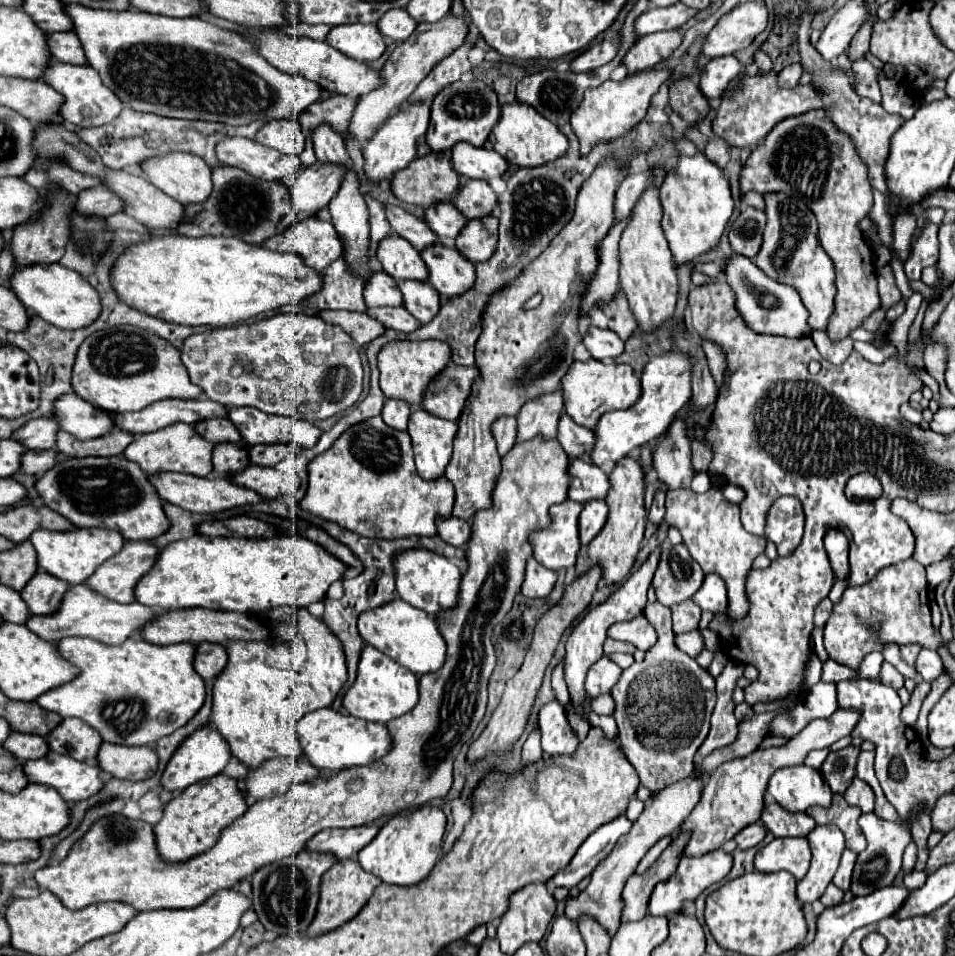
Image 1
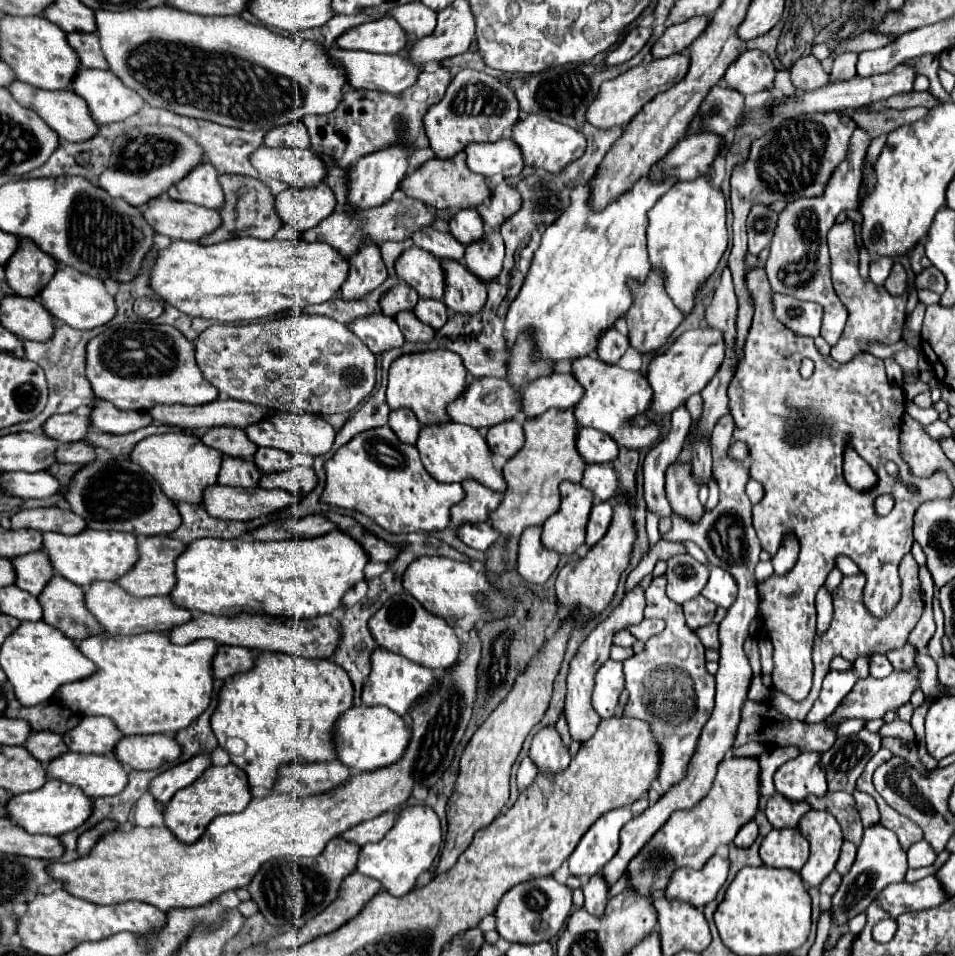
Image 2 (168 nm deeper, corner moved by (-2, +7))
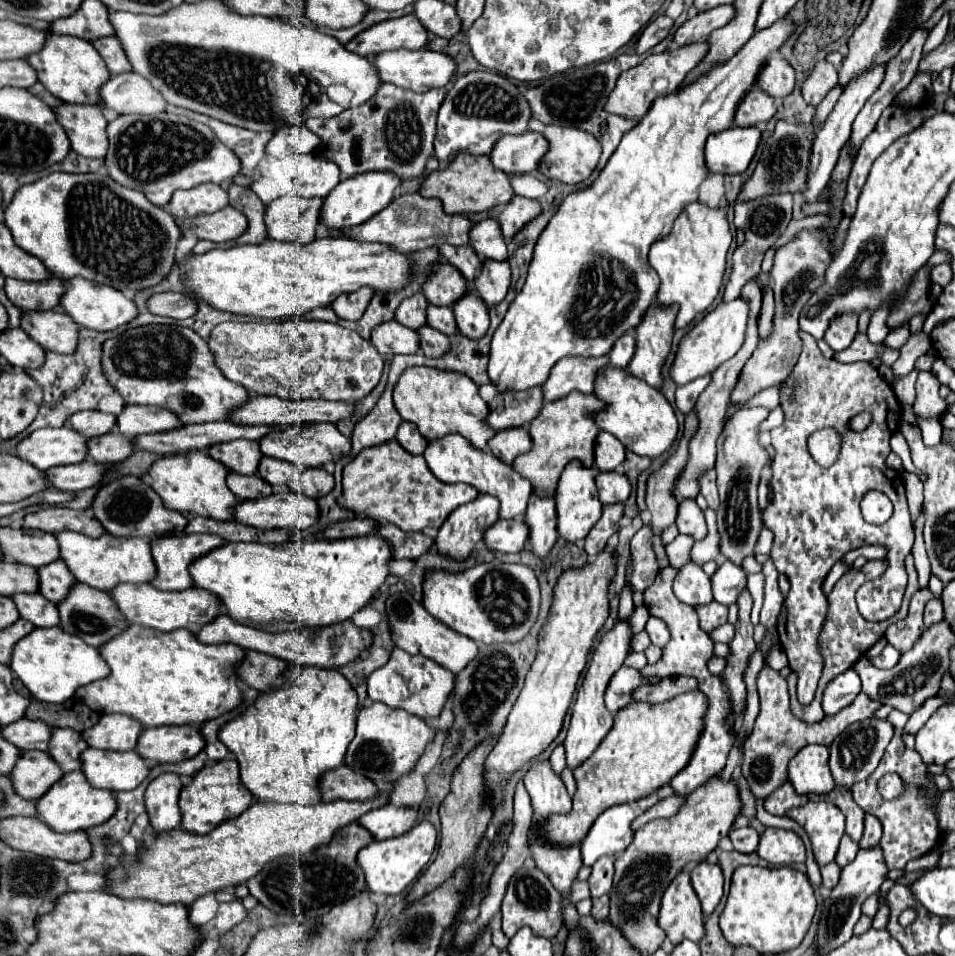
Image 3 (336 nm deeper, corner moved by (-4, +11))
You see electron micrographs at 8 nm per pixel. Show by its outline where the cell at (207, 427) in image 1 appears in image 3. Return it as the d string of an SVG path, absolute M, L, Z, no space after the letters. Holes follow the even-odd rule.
M234 440L222 446L212 446L208 454L220 464L224 464L228 470L242 476L256 474L262 458L258 442L252 442L252 440Z

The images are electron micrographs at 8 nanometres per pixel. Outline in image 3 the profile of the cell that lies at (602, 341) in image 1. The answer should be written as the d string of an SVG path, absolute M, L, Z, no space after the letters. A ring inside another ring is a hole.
M628 332L628 334L624 334L614 344L614 350L610 352L610 366L614 366L614 368L626 368L630 364L632 356L634 356L634 350L636 350L636 340Z

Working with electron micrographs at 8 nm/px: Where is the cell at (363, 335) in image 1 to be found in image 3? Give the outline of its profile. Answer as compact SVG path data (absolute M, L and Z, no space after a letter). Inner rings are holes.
M396 320L376 326L372 330L372 344L380 354L416 354L420 350L418 334Z

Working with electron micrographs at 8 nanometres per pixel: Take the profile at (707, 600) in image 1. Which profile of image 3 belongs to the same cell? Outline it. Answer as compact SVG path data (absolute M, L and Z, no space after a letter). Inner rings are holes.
M724 560L724 564L712 576L712 592L714 600L720 604L734 604L740 592L746 588L746 572L742 566Z

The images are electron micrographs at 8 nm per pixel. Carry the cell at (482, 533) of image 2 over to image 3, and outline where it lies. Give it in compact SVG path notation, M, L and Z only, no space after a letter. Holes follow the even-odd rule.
M522 518L498 520L486 530L484 544L494 552L522 552L528 542L530 530Z

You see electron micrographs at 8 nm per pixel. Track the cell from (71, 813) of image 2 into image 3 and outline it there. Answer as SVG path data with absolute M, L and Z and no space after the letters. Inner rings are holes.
M68 772L64 774L40 800L38 800L38 816L52 828L60 832L74 832L74 830L88 830L92 826L104 824L116 812L116 798L108 790L98 790L86 782L82 772Z

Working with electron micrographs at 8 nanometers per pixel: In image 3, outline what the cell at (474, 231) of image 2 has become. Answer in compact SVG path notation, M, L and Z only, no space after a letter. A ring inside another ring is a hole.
M482 220L474 224L470 230L470 246L482 256L490 260L508 260L506 240L500 232L500 226L496 220Z

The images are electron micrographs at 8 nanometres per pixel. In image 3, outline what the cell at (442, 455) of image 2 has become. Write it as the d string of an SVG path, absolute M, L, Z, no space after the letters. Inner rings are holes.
M450 434L448 438L440 438L438 442L430 442L424 452L424 458L426 458L430 470L434 472L434 476L440 478L442 482L446 482L446 484L464 482L464 484L474 486L482 494L496 496L500 500L500 510L498 510L500 518L520 518L526 514L528 498L532 492L530 480L522 478L512 466L498 462L498 458L494 458L490 452L476 450L462 436Z

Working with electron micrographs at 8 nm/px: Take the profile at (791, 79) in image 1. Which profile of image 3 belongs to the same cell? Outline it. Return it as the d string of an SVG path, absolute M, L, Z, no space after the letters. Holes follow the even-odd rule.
M826 60L818 62L814 72L808 76L808 80L802 84L802 96L808 104L818 106L822 98L838 84L838 72L832 64Z

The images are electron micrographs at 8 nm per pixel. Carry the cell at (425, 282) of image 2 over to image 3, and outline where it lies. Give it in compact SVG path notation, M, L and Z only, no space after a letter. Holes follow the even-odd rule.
M438 264L424 284L424 294L434 306L452 306L470 292L470 284L452 264Z

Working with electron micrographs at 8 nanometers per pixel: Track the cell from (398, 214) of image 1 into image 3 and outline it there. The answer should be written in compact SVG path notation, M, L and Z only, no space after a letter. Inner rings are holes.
M444 244L440 246L440 254L446 262L450 262L452 266L456 266L464 278L468 278L470 282L476 280L476 276L482 270L482 258L474 252L472 246L450 246Z

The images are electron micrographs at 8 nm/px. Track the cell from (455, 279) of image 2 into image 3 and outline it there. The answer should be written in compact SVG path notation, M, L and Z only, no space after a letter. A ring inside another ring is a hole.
M470 292L468 296L460 298L456 302L456 306L452 306L456 322L458 322L458 330L466 336L466 338L482 338L488 330L488 308L486 304L482 304L482 298L478 298L476 292Z

